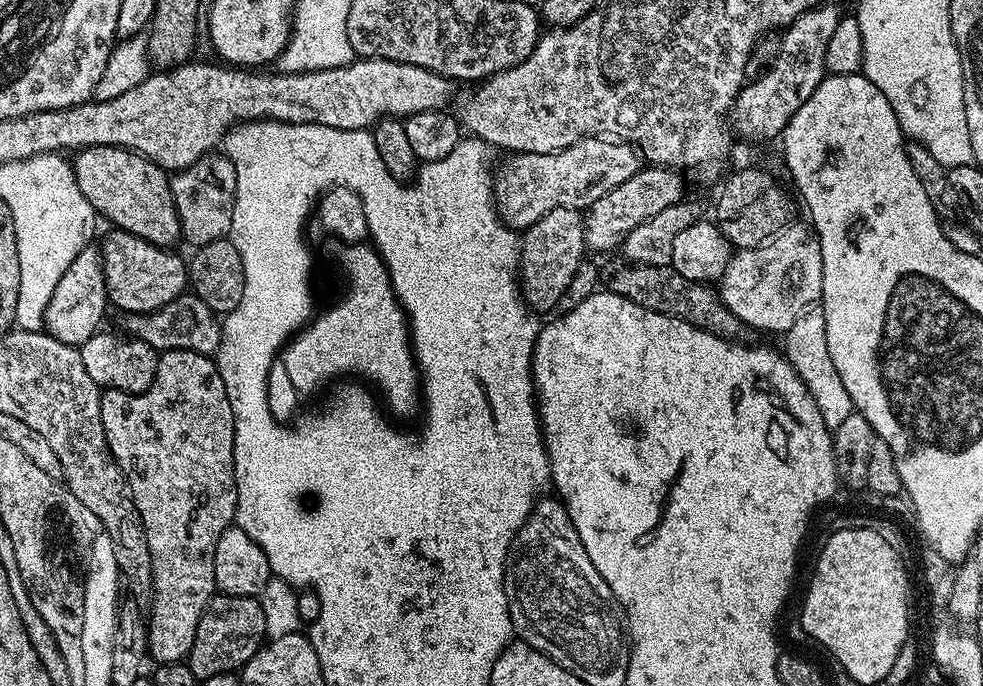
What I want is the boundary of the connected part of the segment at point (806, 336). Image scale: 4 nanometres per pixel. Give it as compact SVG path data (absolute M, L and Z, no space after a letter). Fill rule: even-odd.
M818 302L811 304L798 318L794 318L794 326L783 333L782 351L794 366L798 378L806 382L806 390L814 398L818 410L822 414L822 422L828 428L834 429L852 413L852 399L846 394L846 386L842 386L842 378L838 378L838 370L834 370L834 362L830 359L830 346L826 346L826 314L824 307Z

